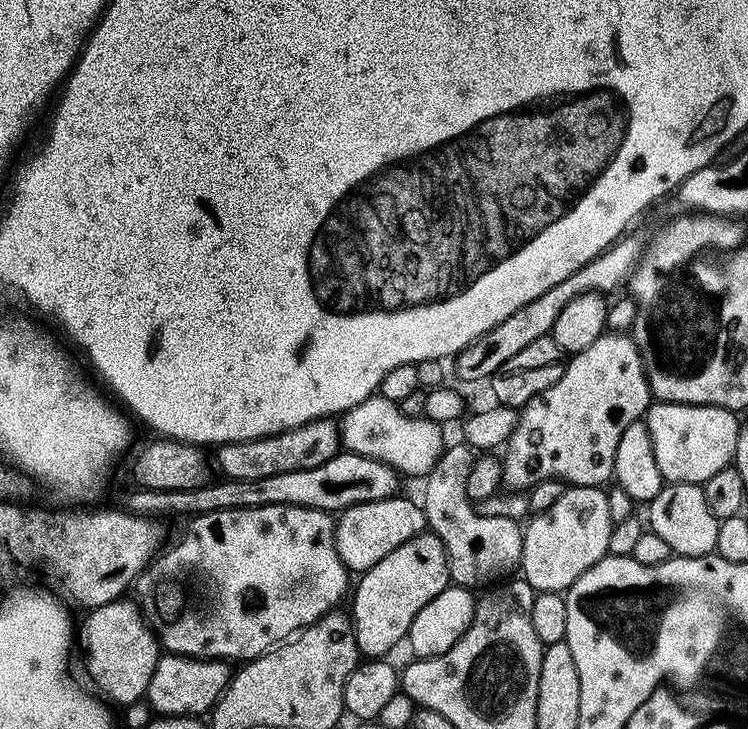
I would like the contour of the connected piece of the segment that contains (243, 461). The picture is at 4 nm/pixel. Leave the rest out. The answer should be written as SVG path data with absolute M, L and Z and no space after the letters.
M332 418L311 420L297 428L263 436L261 440L243 440L237 444L221 444L215 449L214 464L220 467L219 475L226 480L270 478L270 474L282 474L294 470L310 470L322 466L331 456L341 451L340 429Z

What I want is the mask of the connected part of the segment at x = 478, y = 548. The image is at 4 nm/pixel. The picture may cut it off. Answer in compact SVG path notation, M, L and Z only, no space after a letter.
M467 443L449 444L428 472L422 507L427 527L442 542L448 559L448 574L453 585L476 590L479 584L492 586L520 568L524 534L508 516L483 516L475 512L467 494L467 480L473 468L474 452Z

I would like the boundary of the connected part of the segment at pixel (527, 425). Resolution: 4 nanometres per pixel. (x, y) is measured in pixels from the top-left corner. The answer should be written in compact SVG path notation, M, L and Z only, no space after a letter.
M628 334L599 336L586 350L565 363L562 378L519 409L516 425L502 448L503 487L530 490L543 480L562 480L577 488L598 488L613 479L614 454L626 426L641 419L653 403L644 361L635 340Z

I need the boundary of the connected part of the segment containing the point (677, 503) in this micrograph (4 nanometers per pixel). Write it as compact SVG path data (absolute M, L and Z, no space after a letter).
M665 483L647 508L647 527L652 534L662 538L675 555L706 556L715 553L720 521L710 514L710 506L706 506L706 494L701 485Z

